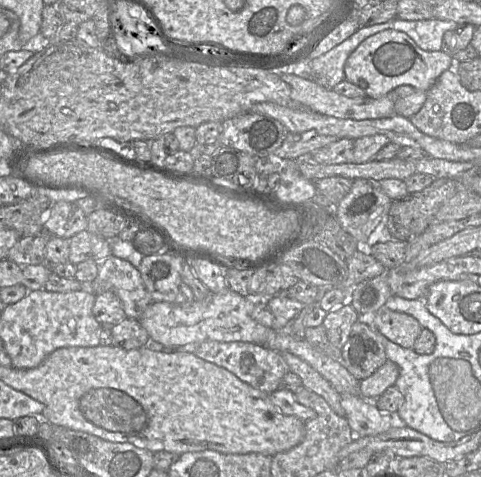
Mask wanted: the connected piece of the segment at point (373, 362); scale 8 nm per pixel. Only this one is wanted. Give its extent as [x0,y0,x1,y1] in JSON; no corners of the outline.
[341,322,388,380]

